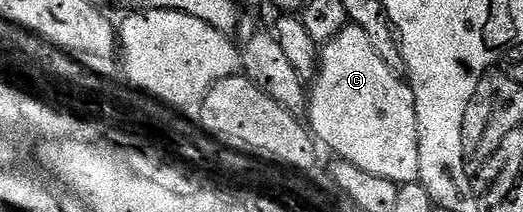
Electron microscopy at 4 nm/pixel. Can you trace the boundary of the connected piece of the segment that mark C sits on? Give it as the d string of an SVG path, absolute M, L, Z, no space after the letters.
M348 25L337 37L322 44L317 70L309 83L306 118L311 119L312 136L342 162L352 163L357 169L365 169L365 173L373 173L373 177L385 177L385 181L400 185L418 180L419 130L413 89L400 72L389 69L389 65L377 57L377 49L373 49L369 37L365 37L365 29Z

